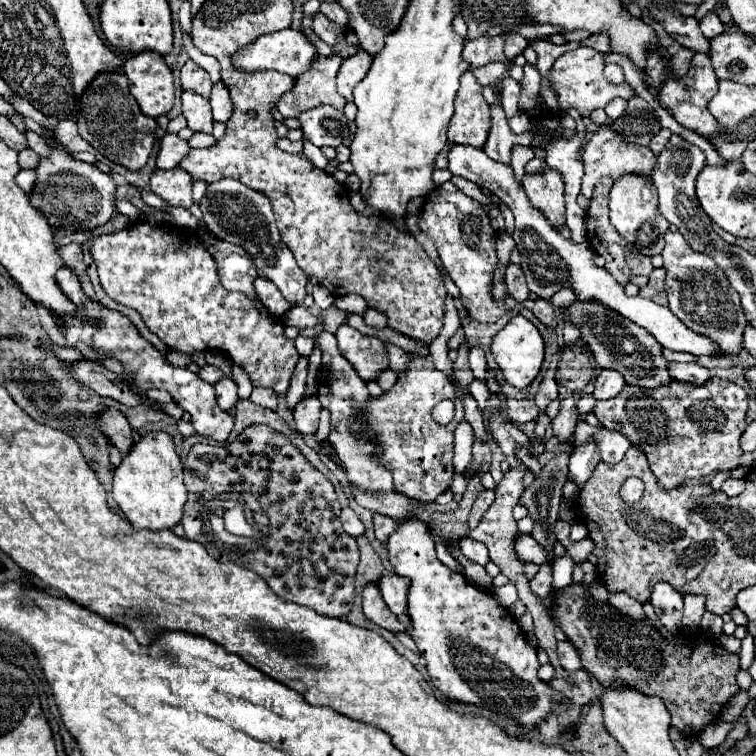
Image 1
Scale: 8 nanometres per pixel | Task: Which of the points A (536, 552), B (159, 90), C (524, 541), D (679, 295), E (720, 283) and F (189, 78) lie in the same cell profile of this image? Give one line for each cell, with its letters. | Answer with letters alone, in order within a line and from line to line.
A C
B
D E
F

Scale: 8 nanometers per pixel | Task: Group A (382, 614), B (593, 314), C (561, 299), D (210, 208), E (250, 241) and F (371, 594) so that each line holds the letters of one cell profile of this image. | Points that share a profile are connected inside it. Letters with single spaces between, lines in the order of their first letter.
A F
B
C
D E

